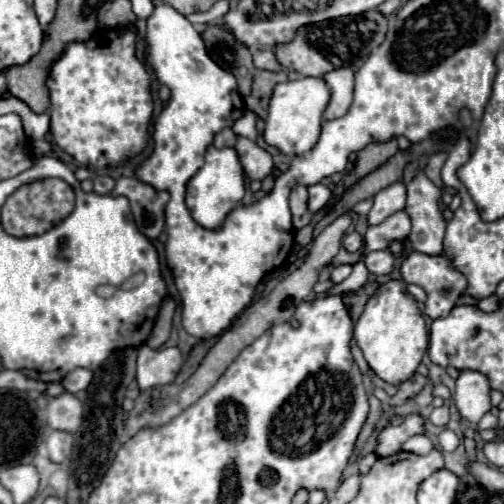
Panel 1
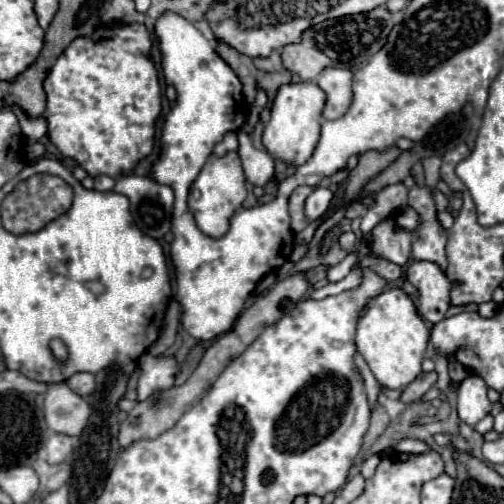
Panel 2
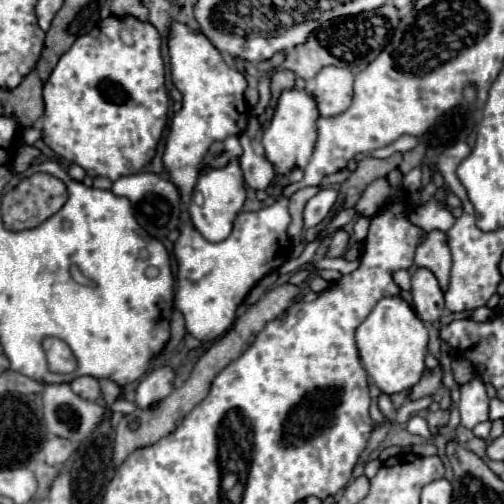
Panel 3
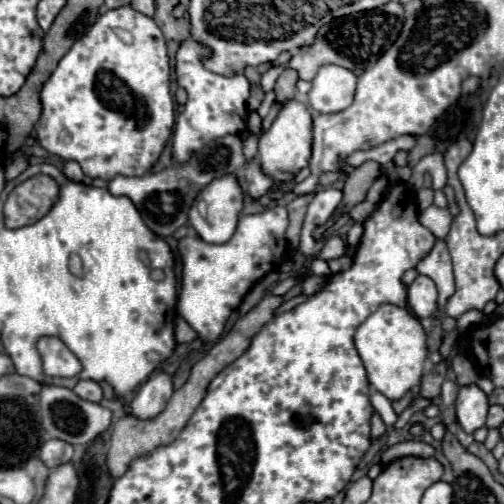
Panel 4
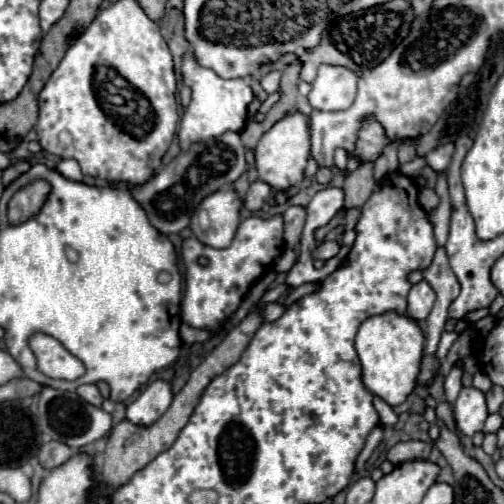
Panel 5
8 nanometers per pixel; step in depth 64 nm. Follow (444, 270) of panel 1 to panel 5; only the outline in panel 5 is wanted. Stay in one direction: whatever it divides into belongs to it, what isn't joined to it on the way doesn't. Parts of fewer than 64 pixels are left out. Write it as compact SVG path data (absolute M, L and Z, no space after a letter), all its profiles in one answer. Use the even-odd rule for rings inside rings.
M422 280L420 284L414 284L408 294L408 316L418 322L426 320L434 306L434 300L436 300L436 294L432 292L426 280Z

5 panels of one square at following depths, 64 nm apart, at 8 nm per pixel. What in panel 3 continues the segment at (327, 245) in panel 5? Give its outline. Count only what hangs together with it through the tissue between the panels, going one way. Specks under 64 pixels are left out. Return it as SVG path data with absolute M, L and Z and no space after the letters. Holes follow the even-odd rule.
M338 230L334 236L332 236L332 240L330 240L330 244L328 244L328 258L338 258L338 256L342 256L344 252L346 252L346 246L348 246L348 240L350 240L350 236L344 232L344 230Z

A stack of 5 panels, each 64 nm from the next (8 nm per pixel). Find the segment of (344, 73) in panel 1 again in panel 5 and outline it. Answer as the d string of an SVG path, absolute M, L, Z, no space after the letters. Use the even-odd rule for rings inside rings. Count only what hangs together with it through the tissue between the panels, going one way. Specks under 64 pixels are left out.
M320 66L308 94L314 110L344 110L356 98L358 76L344 66Z

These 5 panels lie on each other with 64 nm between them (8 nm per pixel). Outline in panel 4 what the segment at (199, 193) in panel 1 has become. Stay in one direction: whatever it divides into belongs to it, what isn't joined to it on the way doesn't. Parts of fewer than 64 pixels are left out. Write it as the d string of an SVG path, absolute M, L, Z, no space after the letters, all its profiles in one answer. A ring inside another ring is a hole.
M224 176L224 180L208 184L208 188L200 192L200 200L206 204L206 218L194 208L188 214L188 224L204 242L226 244L236 230L244 202L236 176Z

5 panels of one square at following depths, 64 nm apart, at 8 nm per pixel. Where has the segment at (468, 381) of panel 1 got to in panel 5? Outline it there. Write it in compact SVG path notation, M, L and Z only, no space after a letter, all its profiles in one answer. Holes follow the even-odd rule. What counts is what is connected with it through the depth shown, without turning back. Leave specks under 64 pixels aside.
M470 386L462 388L454 404L454 418L456 418L458 430L466 436L474 436L476 432L482 432L484 422L488 418L484 394Z

